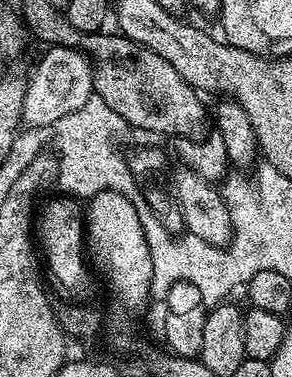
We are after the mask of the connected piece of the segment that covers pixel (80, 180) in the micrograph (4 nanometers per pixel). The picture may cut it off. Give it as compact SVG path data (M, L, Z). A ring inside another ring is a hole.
M92 93L89 101L59 123L54 124L55 147L59 150L59 183L68 196L90 197L102 191L116 191L127 199L134 200L139 187L137 176L131 169L128 156L123 156L119 142L123 131L128 130L127 122L121 118L99 95ZM111 163L115 163L115 175L111 175Z

